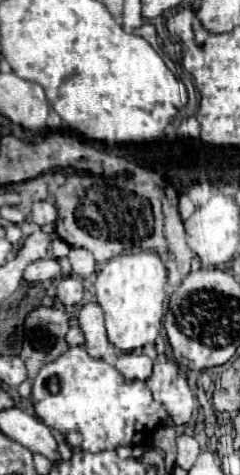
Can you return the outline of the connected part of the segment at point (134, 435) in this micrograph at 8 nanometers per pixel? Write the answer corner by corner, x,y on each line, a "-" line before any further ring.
82,345
70,347
66,353
62,353
56,361
46,363
40,373
34,379
32,385
32,403
36,409
36,415
52,429
60,431
70,447
78,447
82,451
98,453
106,449
116,449
120,445
142,445
148,443
152,437
152,431
158,425
166,423
166,411
158,401
154,401
152,393
146,389
144,381
126,381
112,363
104,359
92,359

